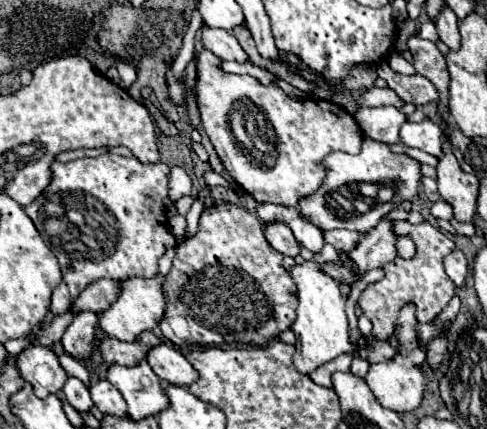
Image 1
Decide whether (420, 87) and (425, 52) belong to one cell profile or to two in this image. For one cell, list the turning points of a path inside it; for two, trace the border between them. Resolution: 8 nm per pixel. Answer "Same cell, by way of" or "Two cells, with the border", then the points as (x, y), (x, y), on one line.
Two cells, with the border (417, 73), (420, 76), (424, 76), (424, 78), (428, 78), (436, 86), (439, 94), (438, 102)

